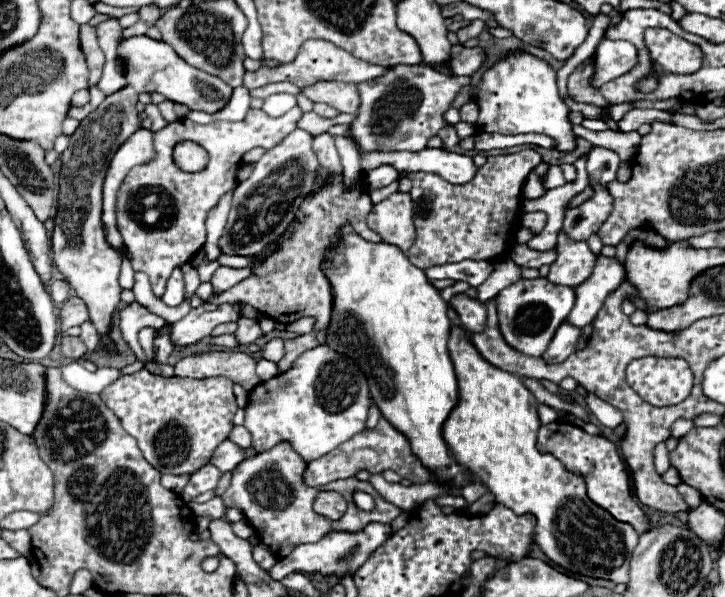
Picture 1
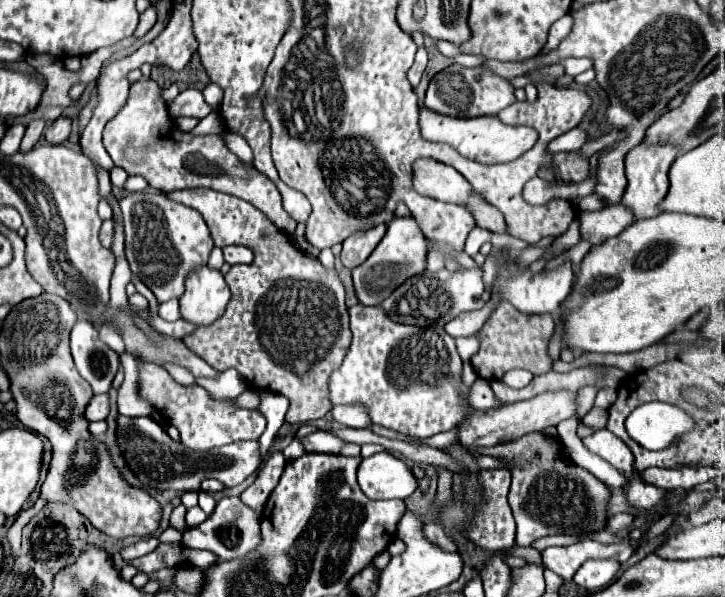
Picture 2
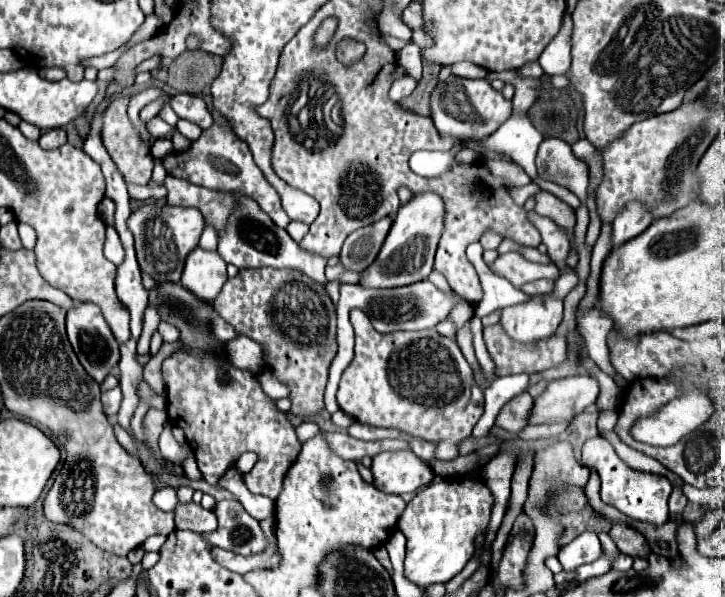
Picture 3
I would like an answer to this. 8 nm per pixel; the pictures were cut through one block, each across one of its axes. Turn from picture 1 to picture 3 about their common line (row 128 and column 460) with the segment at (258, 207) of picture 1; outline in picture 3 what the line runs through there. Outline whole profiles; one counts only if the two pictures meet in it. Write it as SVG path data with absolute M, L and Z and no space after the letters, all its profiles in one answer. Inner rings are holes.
M420 280L410 286L402 288L390 288L390 290L368 290L362 288L360 284L342 284L340 286L340 300L336 304L337 314L337 344L338 354L332 360L330 366L330 376L328 376L328 386L326 386L326 410L334 414L338 410L336 402L336 388L340 382L340 376L344 368L352 362L352 324L350 324L349 314L352 308L362 308L362 310L378 310L378 332L396 332L396 330L424 330L424 328L434 328L438 322L446 320L450 310L464 300L458 294L446 294L440 288L436 288L430 280Z

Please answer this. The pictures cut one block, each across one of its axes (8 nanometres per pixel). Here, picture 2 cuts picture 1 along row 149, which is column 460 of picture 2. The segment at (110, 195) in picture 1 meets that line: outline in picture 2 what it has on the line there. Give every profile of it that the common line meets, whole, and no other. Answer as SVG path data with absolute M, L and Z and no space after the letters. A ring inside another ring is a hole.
M420 108L420 130L426 140L444 142L456 148L462 156L472 158L482 164L498 164L510 162L524 152L528 152L536 140L538 132L530 126L508 126L498 120L498 116L484 116L484 118L450 118L442 114L432 114L428 108Z

